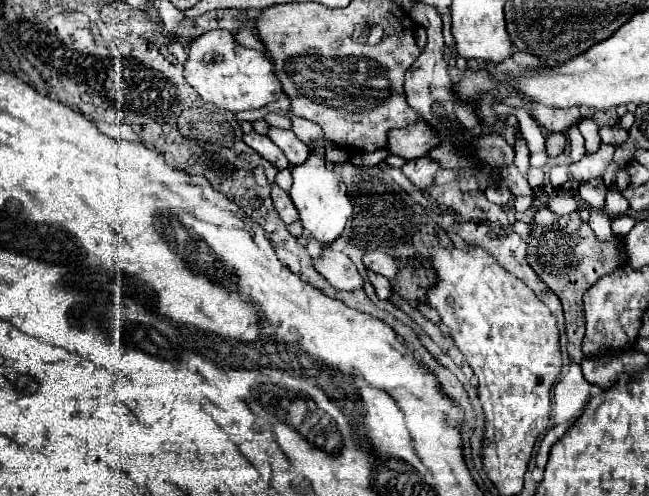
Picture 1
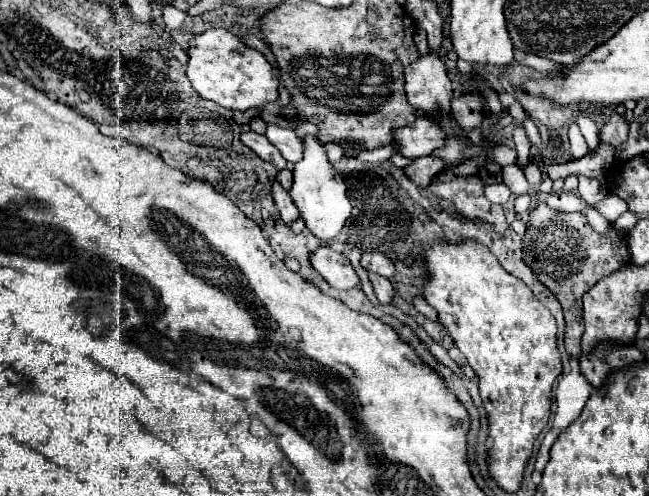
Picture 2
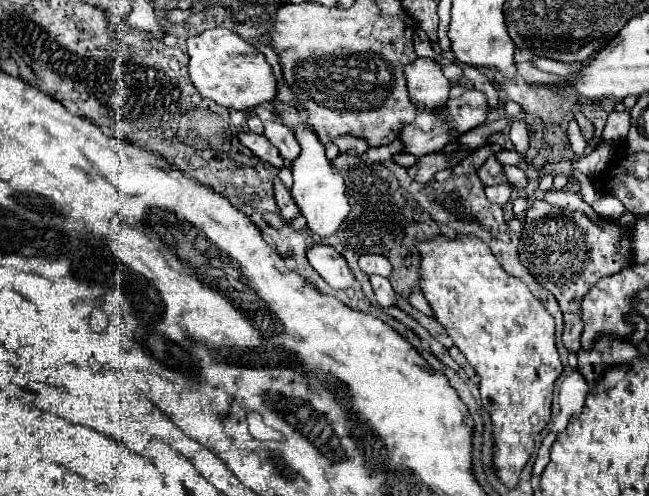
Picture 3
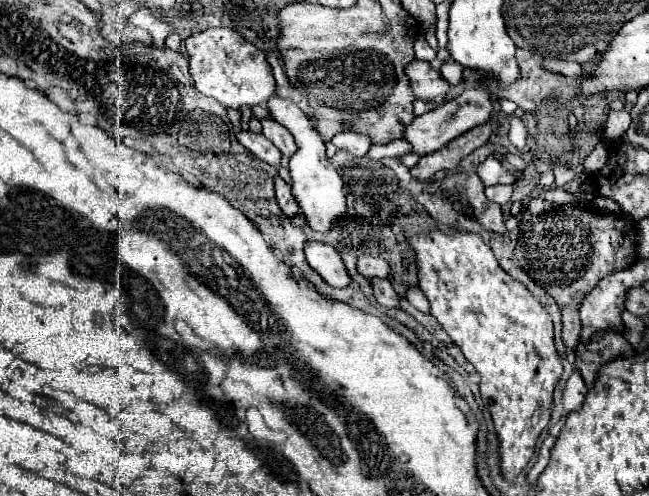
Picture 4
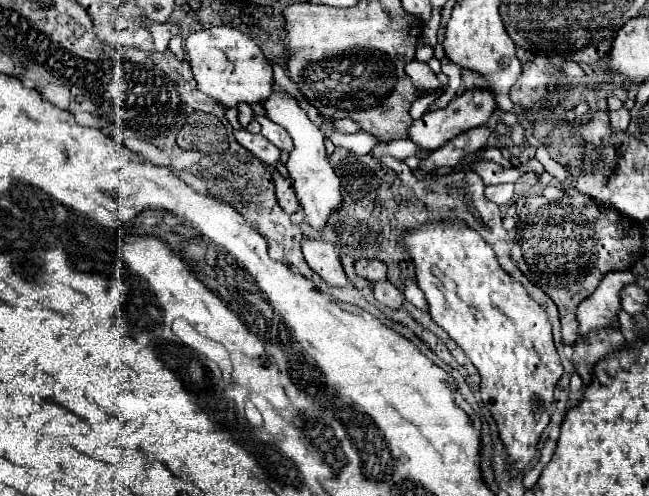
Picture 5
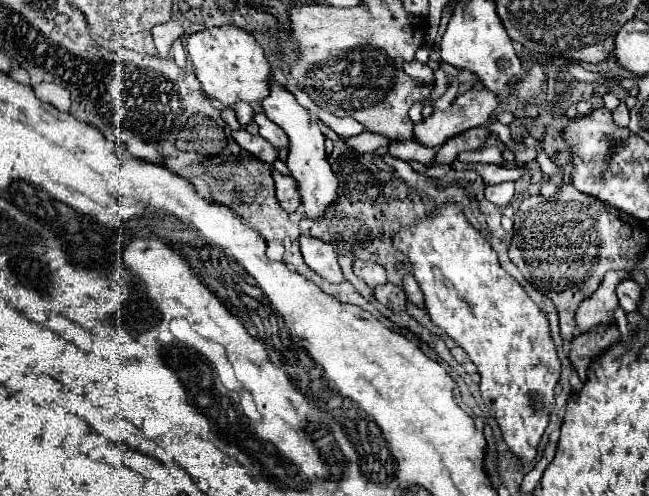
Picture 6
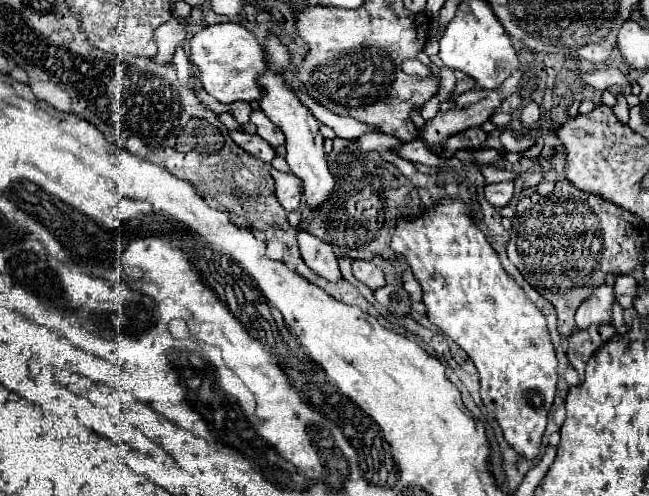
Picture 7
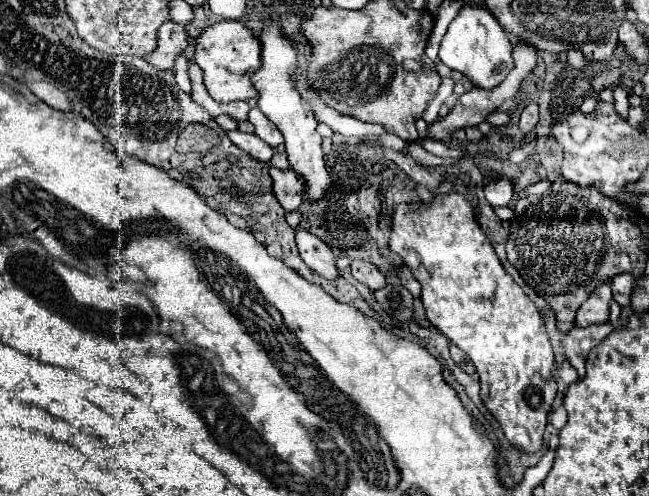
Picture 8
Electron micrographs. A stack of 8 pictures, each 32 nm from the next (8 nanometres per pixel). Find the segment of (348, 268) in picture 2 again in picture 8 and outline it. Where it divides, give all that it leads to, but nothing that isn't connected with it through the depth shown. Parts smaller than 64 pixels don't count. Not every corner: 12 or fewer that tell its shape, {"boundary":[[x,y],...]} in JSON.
{"boundary":[[296,228],[302,260],[326,280],[340,276],[334,252]]}

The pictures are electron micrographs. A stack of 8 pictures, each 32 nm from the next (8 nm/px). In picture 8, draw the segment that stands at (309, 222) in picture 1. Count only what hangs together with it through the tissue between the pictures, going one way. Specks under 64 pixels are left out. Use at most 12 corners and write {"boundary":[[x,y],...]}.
{"boundary":[[264,22],[258,108],[284,134],[308,200],[332,188],[314,112],[294,88],[296,52]]}

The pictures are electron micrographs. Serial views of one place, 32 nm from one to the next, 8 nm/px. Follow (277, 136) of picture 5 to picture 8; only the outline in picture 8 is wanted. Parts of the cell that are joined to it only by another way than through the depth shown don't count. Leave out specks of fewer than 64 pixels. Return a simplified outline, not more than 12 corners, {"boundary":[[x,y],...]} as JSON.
{"boundary":[[258,110],[248,120],[272,148],[282,144],[282,132]]}

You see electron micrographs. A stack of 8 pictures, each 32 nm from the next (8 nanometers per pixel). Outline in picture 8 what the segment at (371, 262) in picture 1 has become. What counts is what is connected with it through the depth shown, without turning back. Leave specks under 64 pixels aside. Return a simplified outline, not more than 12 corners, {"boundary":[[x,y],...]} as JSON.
{"boundary":[[352,262],[352,276],[370,290],[386,286],[384,274],[370,262]]}

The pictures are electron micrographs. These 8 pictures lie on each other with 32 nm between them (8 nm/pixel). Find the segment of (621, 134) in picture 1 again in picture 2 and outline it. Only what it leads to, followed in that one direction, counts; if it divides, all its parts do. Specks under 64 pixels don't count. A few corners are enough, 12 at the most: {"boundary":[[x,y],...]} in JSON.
{"boundary":[[624,116],[612,118],[600,130],[600,140],[616,148],[626,142]]}

